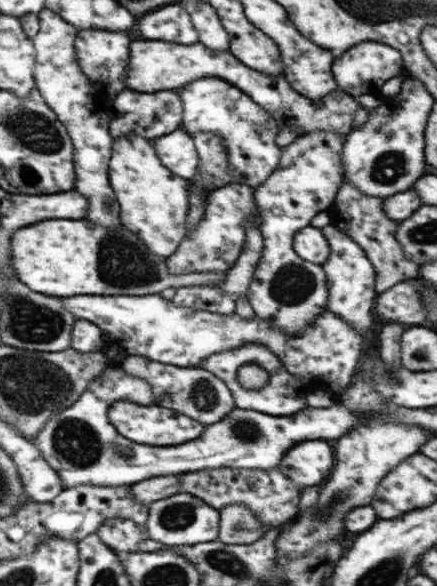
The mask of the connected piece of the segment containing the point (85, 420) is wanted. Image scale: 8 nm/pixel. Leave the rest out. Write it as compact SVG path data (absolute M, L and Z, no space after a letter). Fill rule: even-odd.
M117 362L96 376L87 388L88 393L84 393L80 401L76 400L72 409L65 409L60 417L52 417L39 435L32 438L49 465L62 477L64 488L78 485L131 486L154 475L192 473L208 467L273 469L281 465L288 449L300 441L332 439L333 442L358 425L358 414L338 403L324 409L308 407L288 416L270 416L235 407L228 417L224 416L220 421L205 426L204 433L190 443L178 447L150 447L136 445L122 437L110 418L110 408L116 401L132 401L138 405L154 403L152 386L144 378L128 374L122 370L121 362Z

